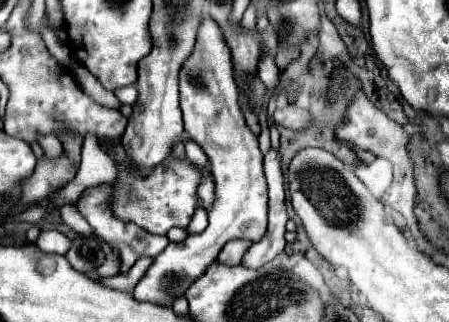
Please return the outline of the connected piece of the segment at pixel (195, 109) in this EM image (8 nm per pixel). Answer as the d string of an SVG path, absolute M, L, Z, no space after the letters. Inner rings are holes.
M203 16L195 48L179 70L179 92L185 132L203 148L211 162L217 200L209 212L209 226L205 232L187 236L181 244L169 242L135 286L133 296L139 302L153 302L161 306L171 306L177 296L185 294L193 280L217 258L225 242L235 238L257 242L267 230L267 182L263 176L263 154L259 150L257 136L245 124L245 116L239 108L239 90L233 80L229 46L211 16Z

